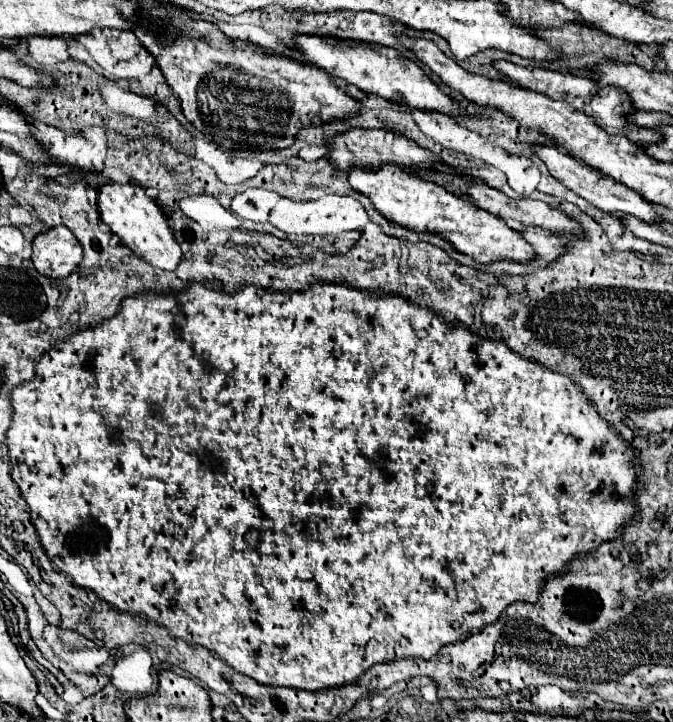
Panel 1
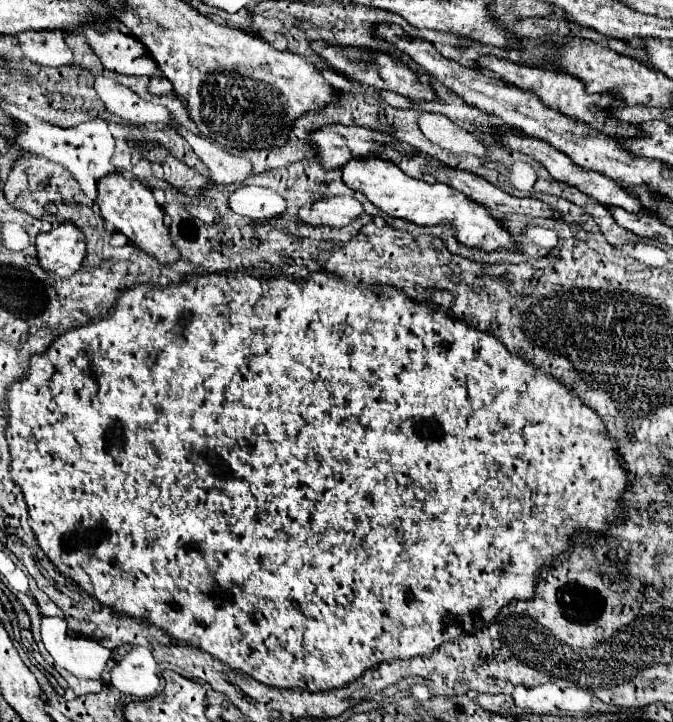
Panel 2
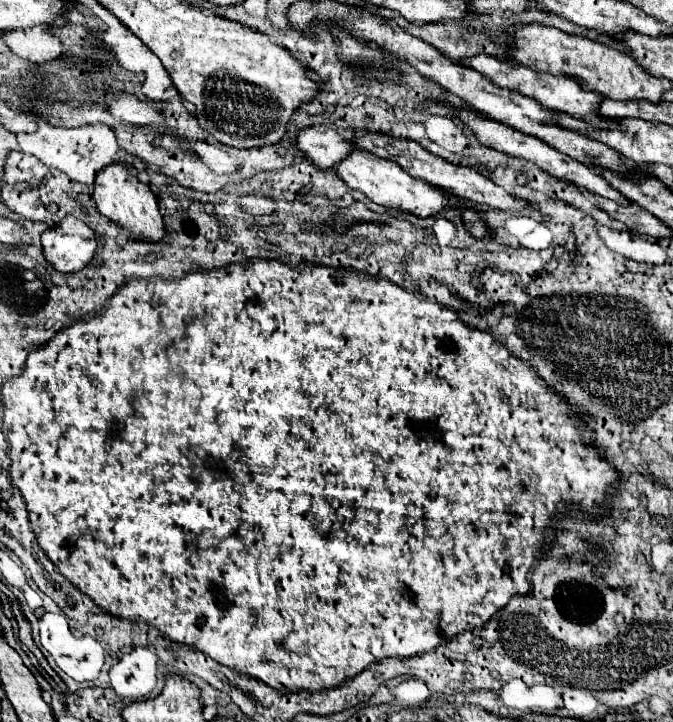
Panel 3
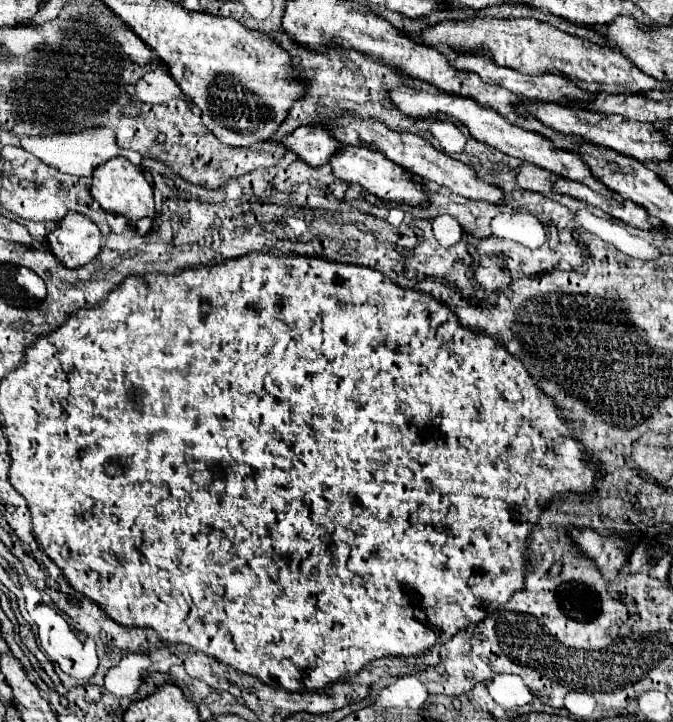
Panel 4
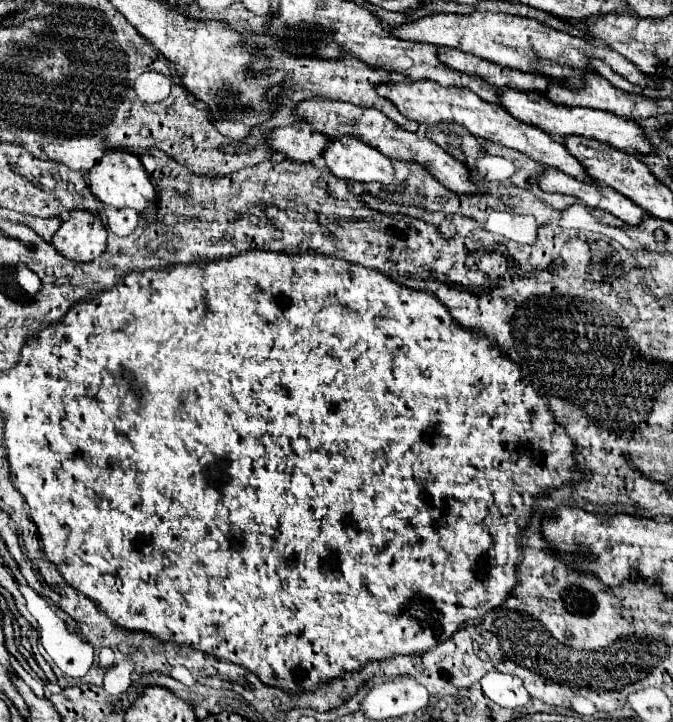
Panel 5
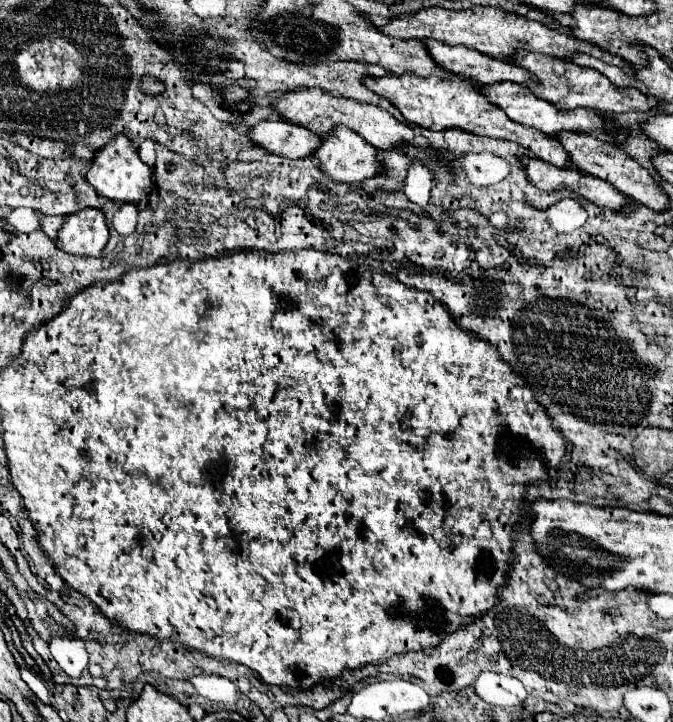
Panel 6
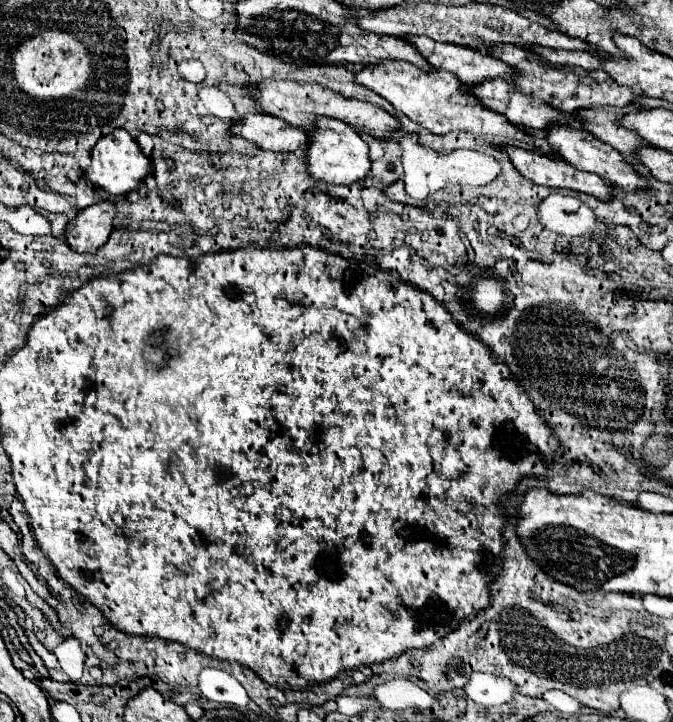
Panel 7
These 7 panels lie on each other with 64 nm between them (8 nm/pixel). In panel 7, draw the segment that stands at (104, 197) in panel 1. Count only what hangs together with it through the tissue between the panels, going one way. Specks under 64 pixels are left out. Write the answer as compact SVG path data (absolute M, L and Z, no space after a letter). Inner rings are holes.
M118 128L96 142L96 146L92 148L92 164L86 170L86 178L112 196L128 194L130 190L138 188L148 174L150 174L150 158L142 152L138 142L124 128Z

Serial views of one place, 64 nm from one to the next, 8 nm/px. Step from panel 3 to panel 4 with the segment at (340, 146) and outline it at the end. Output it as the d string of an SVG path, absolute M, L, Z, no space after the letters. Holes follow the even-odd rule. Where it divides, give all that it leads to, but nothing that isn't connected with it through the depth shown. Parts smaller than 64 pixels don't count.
M308 124L298 126L294 132L286 134L282 138L282 146L288 152L294 152L300 160L304 160L310 166L322 166L328 162L328 156L336 152L338 142L328 136L328 130L320 124Z

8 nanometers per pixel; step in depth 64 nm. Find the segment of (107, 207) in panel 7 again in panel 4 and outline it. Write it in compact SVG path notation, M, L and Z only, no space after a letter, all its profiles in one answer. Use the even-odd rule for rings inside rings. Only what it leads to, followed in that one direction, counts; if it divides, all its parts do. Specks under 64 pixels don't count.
M68 212L58 222L58 228L48 234L52 254L56 254L68 268L88 264L100 254L102 232L100 228L80 212Z

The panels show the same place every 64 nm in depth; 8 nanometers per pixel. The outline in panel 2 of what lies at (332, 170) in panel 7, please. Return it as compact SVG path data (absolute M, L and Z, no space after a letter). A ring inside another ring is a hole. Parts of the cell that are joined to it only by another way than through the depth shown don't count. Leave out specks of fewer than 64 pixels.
M368 156L368 158L352 158L342 166L342 180L348 188L362 192L374 206L384 210L390 216L410 220L414 224L422 226L432 226L438 222L454 222L458 232L456 238L458 242L466 246L476 246L486 252L496 250L496 248L510 248L512 238L508 232L498 224L496 218L492 218L484 206L464 198L460 192L452 190L446 184L428 184L424 180L410 178L404 174L394 162Z

